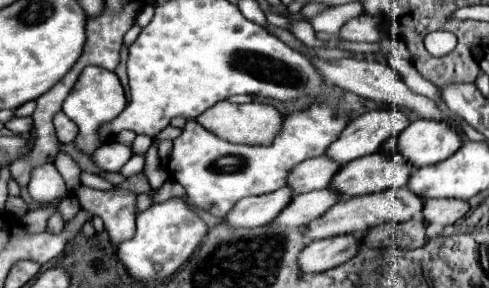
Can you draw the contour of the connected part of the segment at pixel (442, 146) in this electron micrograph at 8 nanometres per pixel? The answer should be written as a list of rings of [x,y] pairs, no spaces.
[[[416,120],[384,148],[400,152],[414,168],[420,168],[450,158],[462,144],[464,138],[456,128],[436,124],[436,120]]]

